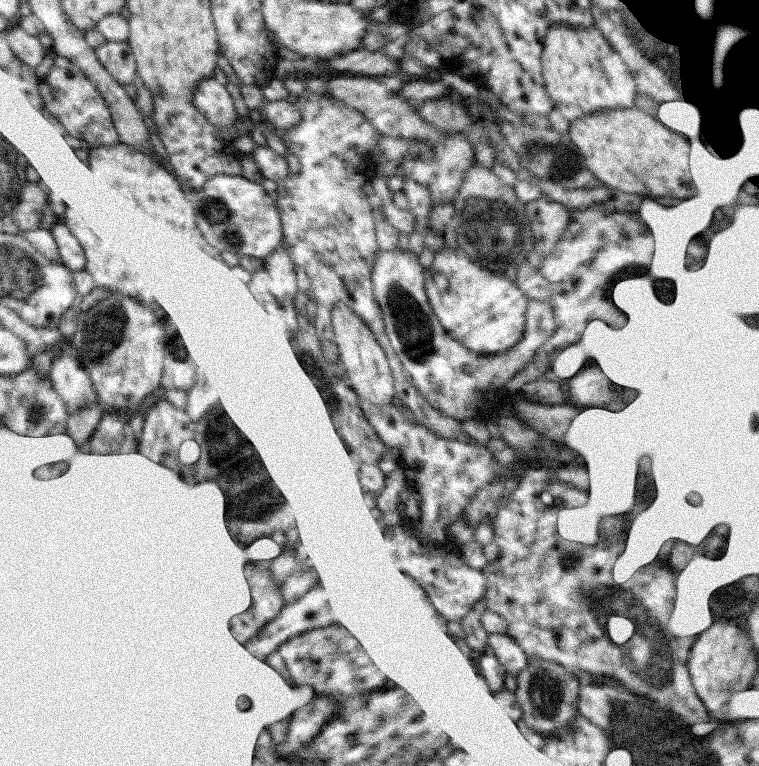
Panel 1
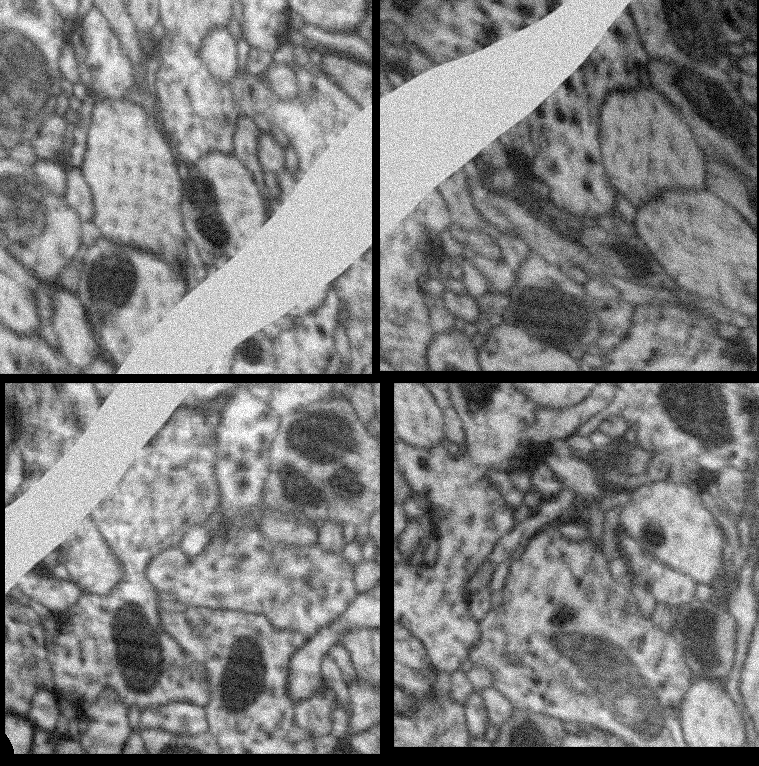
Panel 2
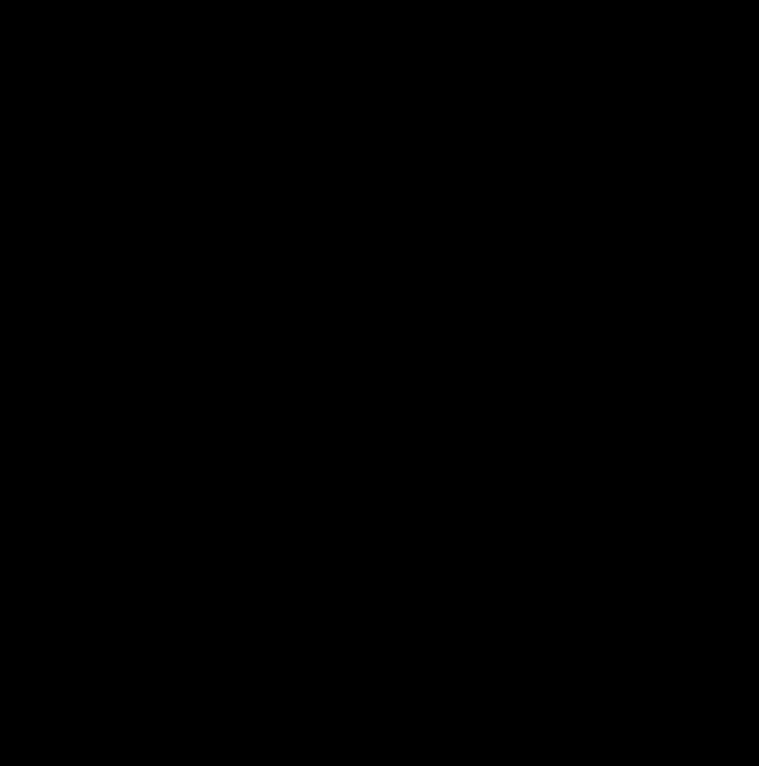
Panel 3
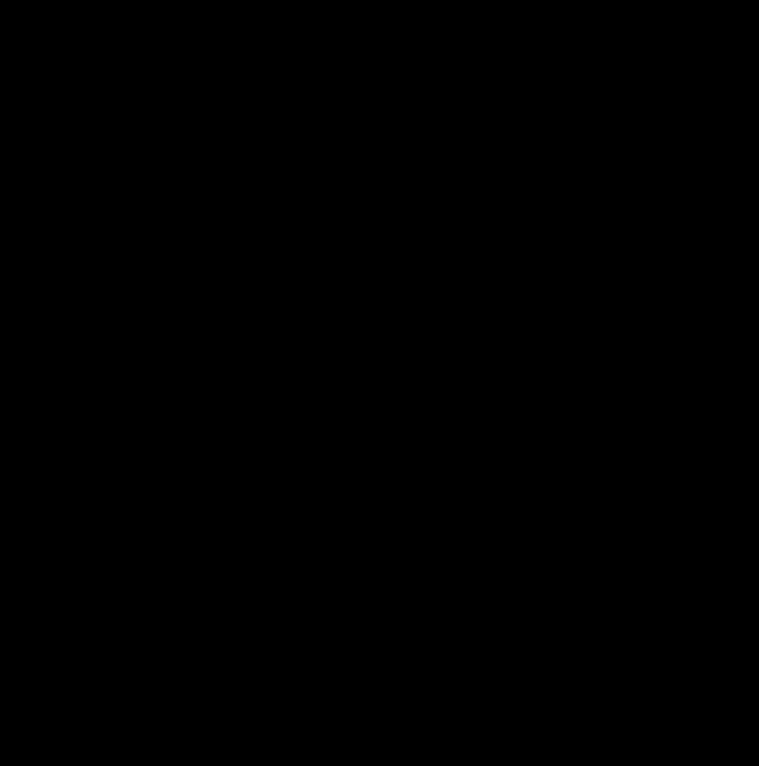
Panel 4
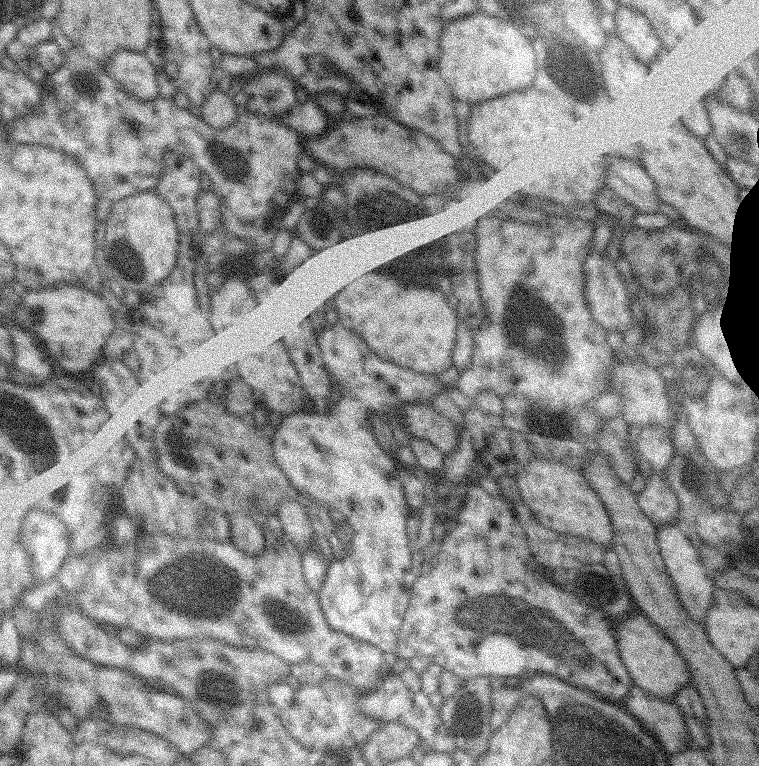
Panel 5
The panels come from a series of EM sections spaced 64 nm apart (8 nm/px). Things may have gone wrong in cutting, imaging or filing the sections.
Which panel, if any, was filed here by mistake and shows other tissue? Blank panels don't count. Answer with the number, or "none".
none

